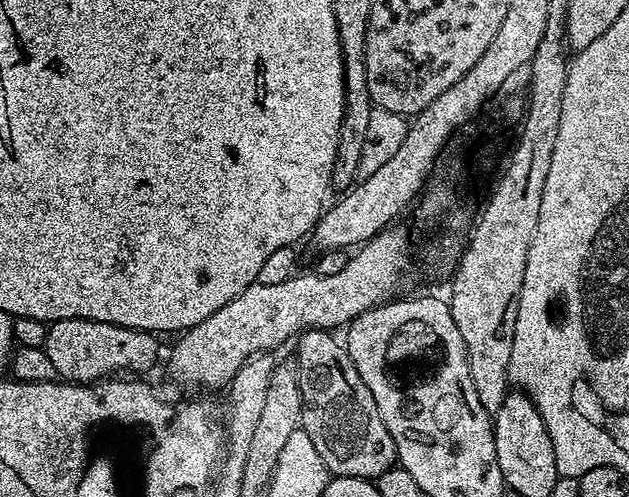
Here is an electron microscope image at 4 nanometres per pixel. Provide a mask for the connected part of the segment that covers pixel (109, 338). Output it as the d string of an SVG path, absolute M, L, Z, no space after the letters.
M53 320L48 324L48 333L46 334L46 342L43 349L50 356L51 361L54 362L54 370L61 381L73 384L91 384L93 382L100 382L105 378L115 377L117 375L115 372L124 372L127 368L132 372L140 372L143 368L150 367L156 360L156 340L157 337L151 332L139 332L136 328L123 328L117 324L107 324L97 320Z

